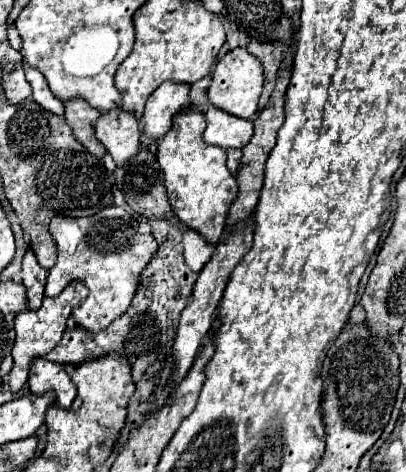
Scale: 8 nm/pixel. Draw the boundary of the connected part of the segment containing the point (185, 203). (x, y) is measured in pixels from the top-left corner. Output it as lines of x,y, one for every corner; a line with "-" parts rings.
189,106
187,110
175,114
171,130
161,138
157,162
163,170
169,204
175,216
215,244
223,236
229,206
237,196
237,182
225,166
225,150
203,142
203,128
205,114
197,106

